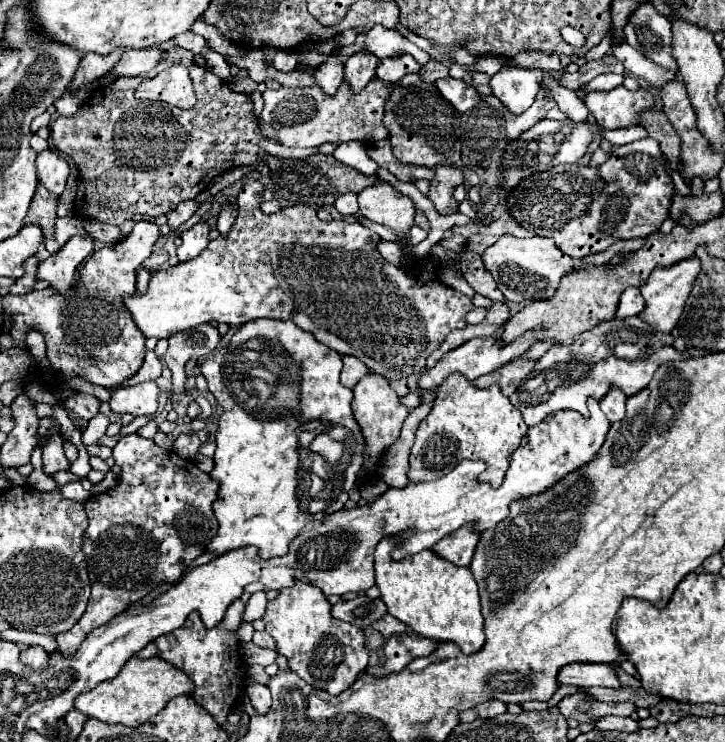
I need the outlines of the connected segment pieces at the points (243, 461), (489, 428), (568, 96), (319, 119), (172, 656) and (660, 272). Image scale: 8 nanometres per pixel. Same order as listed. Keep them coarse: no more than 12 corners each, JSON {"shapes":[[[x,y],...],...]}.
{"shapes":[[[255,319],[201,361],[223,405],[207,551],[285,555],[305,421],[365,439],[341,355]],[[447,377],[419,423],[409,481],[461,459],[503,483],[527,425],[499,385]],[[549,75],[543,79],[557,107],[575,123],[589,117],[587,105]],[[393,83],[265,89],[261,131],[287,147],[389,137]],[[245,603],[205,629],[191,613],[155,639],[219,725],[247,689],[237,629]],[[697,257],[655,269],[639,313],[653,331],[671,333],[693,281]]]}

